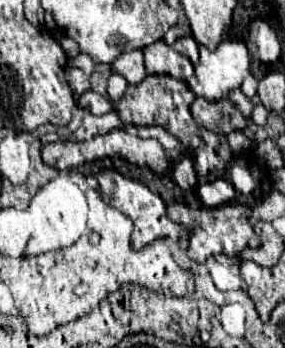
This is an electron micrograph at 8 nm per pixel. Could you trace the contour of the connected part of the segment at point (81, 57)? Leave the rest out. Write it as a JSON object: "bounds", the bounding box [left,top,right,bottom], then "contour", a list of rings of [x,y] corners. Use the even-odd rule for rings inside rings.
{"bounds":[69,53,95,75],"contour":[[[79,53],[77,57],[69,59],[69,65],[71,67],[79,67],[85,75],[91,75],[93,69],[95,69],[95,61],[91,61],[91,57],[87,57],[85,53]]]}

